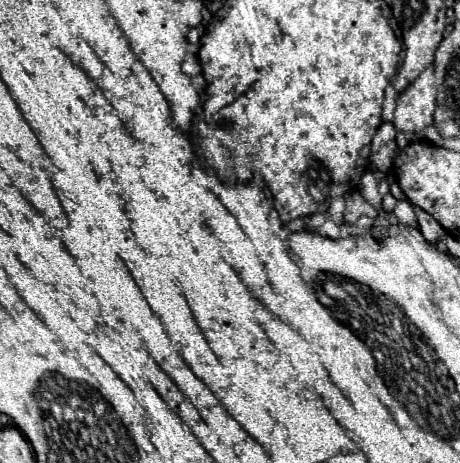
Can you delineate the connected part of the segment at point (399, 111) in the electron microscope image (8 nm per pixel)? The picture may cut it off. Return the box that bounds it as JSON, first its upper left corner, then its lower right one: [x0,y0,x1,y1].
[392,68,436,130]

